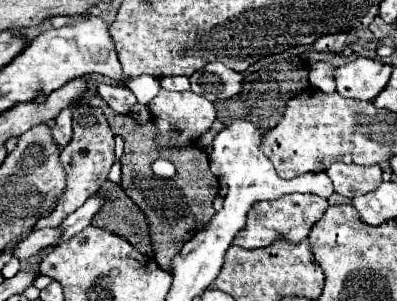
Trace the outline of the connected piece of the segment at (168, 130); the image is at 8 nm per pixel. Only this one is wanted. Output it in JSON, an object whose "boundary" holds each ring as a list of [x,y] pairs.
{"boundary":[[[159,90],[159,94],[149,102],[149,110],[153,114],[153,122],[157,126],[155,142],[165,148],[173,146],[189,146],[197,142],[215,122],[215,106],[207,98],[187,90],[187,92],[171,92],[171,90]]]}

